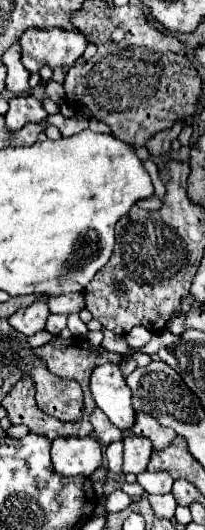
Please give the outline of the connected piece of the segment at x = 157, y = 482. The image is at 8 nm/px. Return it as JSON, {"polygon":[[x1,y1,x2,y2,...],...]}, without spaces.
{"polygon":[[140,472,138,474,138,484,148,492,148,494,166,494,170,492,172,478,168,472]]}

